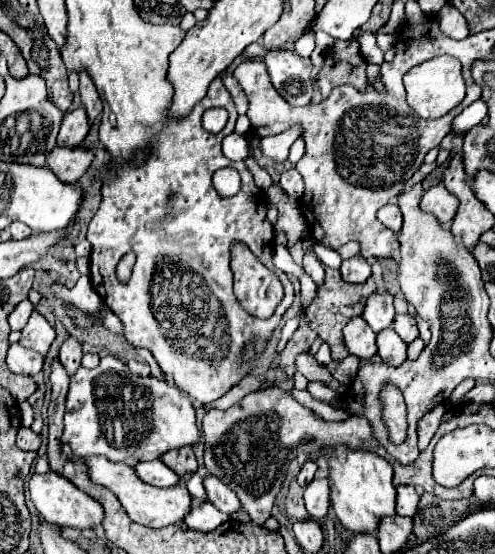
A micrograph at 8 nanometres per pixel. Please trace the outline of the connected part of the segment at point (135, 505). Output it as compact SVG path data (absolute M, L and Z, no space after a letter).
M91 456L91 460L85 460L85 464L89 466L91 480L95 484L101 484L101 486L109 488L119 498L119 502L123 504L129 518L139 522L139 524L145 524L145 526L151 526L151 528L163 528L163 526L169 526L169 524L183 522L183 518L191 512L191 494L187 492L187 488L181 488L181 486L155 488L155 486L139 480L139 476L135 474L135 470L131 466L111 462L111 460L101 458L101 456Z

